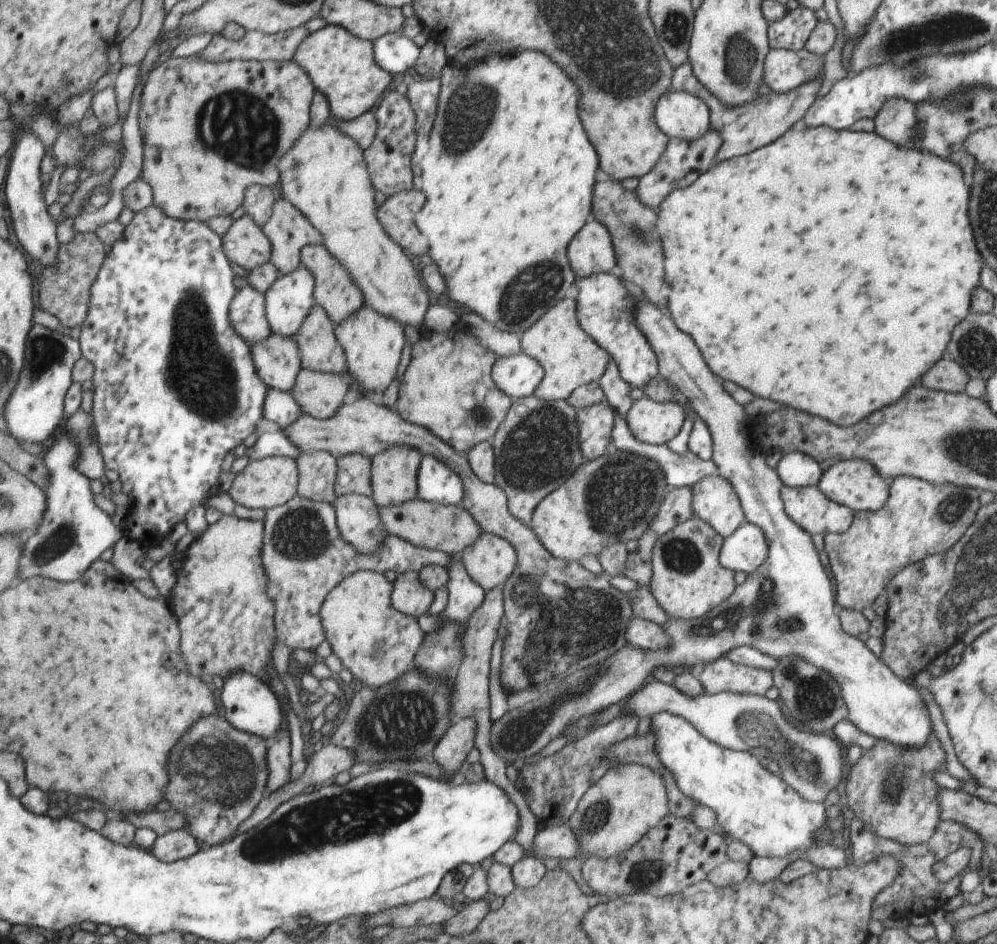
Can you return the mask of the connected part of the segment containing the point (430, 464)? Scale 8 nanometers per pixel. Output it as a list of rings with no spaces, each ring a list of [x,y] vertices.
[[[433,455],[420,458],[416,474],[416,497],[440,505],[461,505],[465,493],[463,480]]]

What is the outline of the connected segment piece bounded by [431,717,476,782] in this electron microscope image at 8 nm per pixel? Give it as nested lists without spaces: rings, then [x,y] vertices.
[[[473,717],[460,718],[448,724],[447,730],[440,736],[431,752],[432,758],[442,770],[439,781],[448,782],[474,747],[475,737],[476,722]]]

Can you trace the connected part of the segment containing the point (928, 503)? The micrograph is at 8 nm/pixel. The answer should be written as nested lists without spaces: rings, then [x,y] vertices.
[[[905,475],[890,481],[890,497],[879,510],[857,511],[844,533],[824,535],[823,549],[830,573],[836,579],[839,609],[861,611],[870,607],[901,569],[929,555],[951,550],[981,508],[978,489],[957,488],[947,483],[934,485]]]

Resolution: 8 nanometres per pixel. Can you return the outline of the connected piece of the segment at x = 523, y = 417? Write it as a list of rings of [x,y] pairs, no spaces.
[[[532,394],[512,399],[503,424],[491,438],[495,455],[495,485],[507,495],[513,518],[529,524],[535,508],[565,482],[583,462],[577,448],[576,409],[566,401],[546,401]]]

